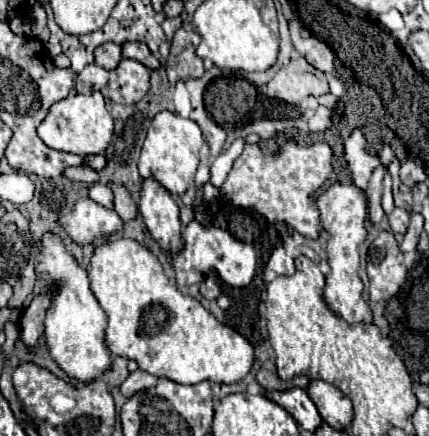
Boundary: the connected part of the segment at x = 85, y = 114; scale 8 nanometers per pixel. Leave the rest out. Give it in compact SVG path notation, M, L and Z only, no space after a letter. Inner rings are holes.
M93 91L91 95L69 95L67 99L59 101L49 109L49 115L37 129L39 137L45 145L57 151L75 153L81 157L105 153L113 137L113 117L105 107L105 99L101 91Z

